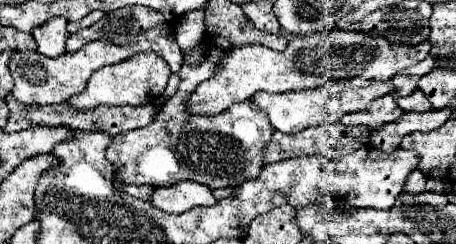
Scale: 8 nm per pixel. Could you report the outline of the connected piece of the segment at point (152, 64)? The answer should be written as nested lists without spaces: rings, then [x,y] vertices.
[[[138,53],[128,61],[122,61],[112,67],[102,67],[98,73],[94,73],[88,81],[88,87],[78,95],[72,97],[68,103],[74,109],[94,109],[98,105],[146,105],[156,101],[170,77],[170,67],[158,53]]]

